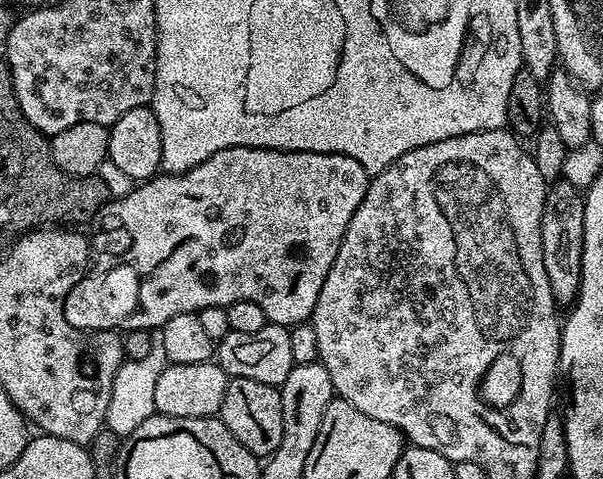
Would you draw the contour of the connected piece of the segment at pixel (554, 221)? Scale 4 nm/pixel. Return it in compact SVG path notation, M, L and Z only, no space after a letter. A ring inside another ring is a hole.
M559 180L546 191L544 214L541 217L540 244L543 246L543 266L554 302L568 307L576 301L582 280L583 212L585 201L582 191L567 180Z

